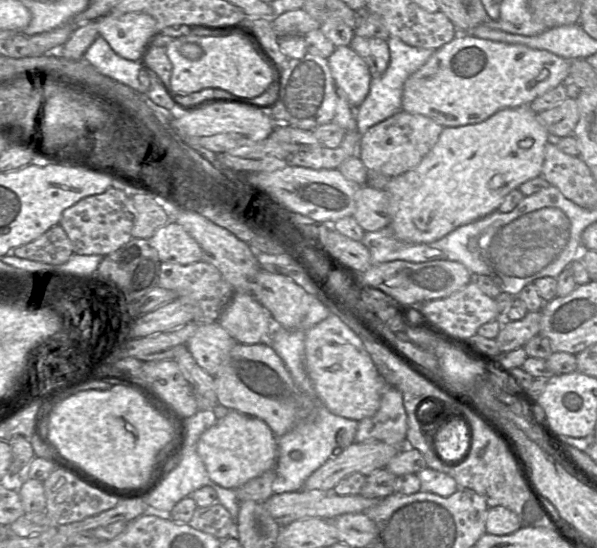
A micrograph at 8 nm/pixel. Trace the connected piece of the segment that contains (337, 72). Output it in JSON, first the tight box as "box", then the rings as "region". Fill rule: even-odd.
{"box":[327,46,372,107],"region":[[[349,46],[335,47],[327,60],[336,86],[352,107],[360,106],[368,95],[372,79],[365,61]]]}

